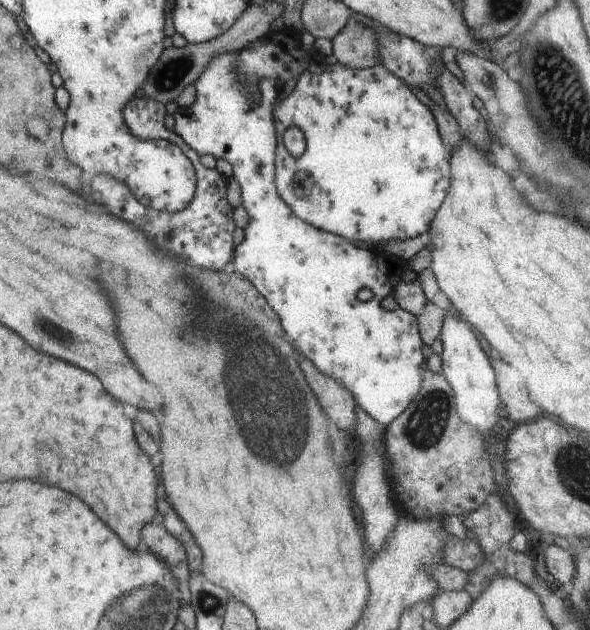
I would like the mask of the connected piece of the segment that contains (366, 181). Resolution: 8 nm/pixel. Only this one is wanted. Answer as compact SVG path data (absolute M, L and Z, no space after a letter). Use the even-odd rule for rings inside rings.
M333 55L329 57L316 56L307 66L307 70L299 76L293 92L284 100L279 100L273 106L273 120L276 127L276 157L275 157L275 182L278 193L285 204L297 215L297 218L308 222L319 230L339 235L350 242L357 244L377 243L380 240L405 240L425 234L430 229L431 220L437 212L437 208L443 204L447 190L449 190L449 166L450 154L445 150L445 145L437 122L429 107L420 102L412 90L405 85L397 76L388 72L383 66L373 66L367 69L353 69L341 66L335 61ZM289 126L297 126L303 132L306 142L304 153L295 158L284 147L282 139L285 130Z

